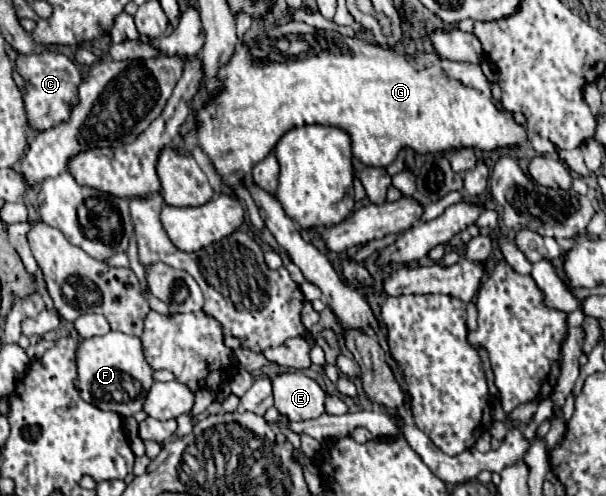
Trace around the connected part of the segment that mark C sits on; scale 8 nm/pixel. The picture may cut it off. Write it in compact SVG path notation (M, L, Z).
M45 52L33 56L19 56L17 70L25 78L25 86L27 86L27 96L23 98L25 108L35 108L33 112L37 112L33 116L29 114L27 118L27 122L35 130L51 128L53 124L59 124L61 120L65 120L65 116L69 116L73 104L77 102L77 84L81 82L81 70L75 62L71 62L63 54Z

